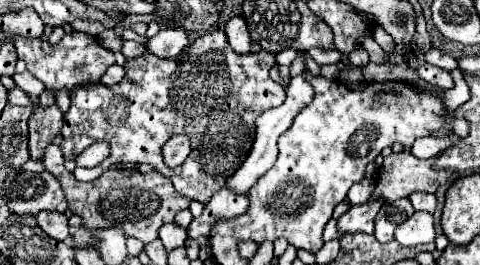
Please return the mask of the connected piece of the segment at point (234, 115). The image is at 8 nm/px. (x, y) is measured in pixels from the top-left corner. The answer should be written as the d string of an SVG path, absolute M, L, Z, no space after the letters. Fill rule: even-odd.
M222 29L196 37L194 45L188 45L186 51L182 55L178 55L178 59L160 59L160 57L152 55L150 51L146 51L142 57L126 59L124 67L112 65L102 77L104 85L88 83L88 85L78 85L78 87L74 87L74 91L70 91L72 105L70 105L68 113L64 115L64 127L60 131L64 137L64 141L60 145L64 159L76 159L92 143L106 141L110 145L109 158L94 168L76 167L73 173L78 181L93 181L112 165L148 163L158 173L168 177L174 183L178 193L186 195L194 201L208 203L210 197L214 195L214 191L222 189L226 179L244 163L244 159L252 147L252 141L254 141L256 117L260 113L264 113L266 109L282 105L286 99L284 87L268 77L268 71L272 65L274 65L274 55L268 51L248 53L248 55L234 53L234 49L228 45ZM178 133L186 133L190 137L192 153L186 157L186 161L180 167L170 169L162 161L162 145L172 135L178 135Z

